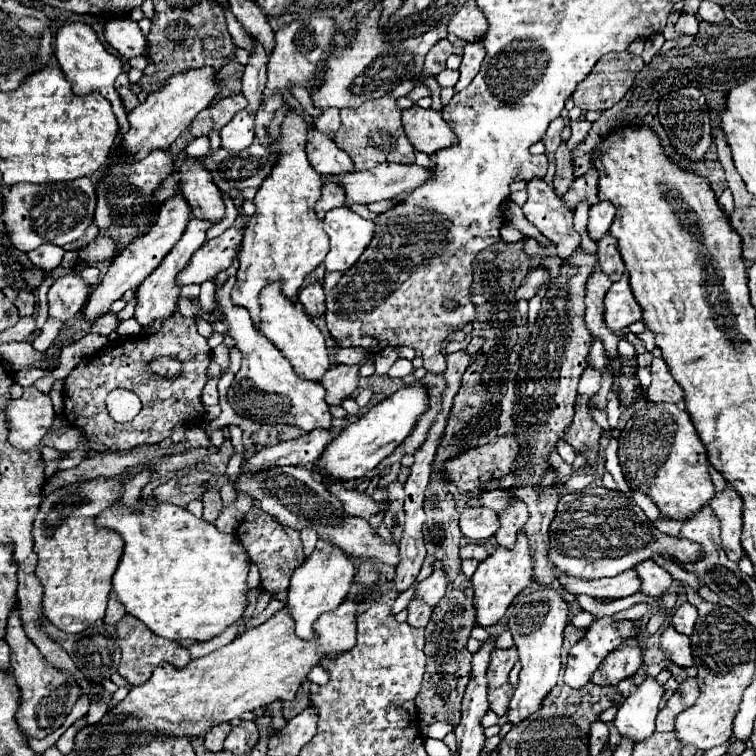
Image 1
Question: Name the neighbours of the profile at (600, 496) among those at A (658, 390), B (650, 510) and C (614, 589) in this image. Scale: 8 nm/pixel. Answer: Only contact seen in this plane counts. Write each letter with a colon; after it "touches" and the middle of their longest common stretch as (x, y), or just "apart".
A: apart
B: touches (642, 509)
C: touches (595, 578)

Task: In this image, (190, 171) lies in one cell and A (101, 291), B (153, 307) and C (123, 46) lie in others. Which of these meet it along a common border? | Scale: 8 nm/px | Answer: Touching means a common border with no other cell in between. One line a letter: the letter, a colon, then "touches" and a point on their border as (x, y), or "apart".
A: touches (187, 202)
B: touches (203, 219)
C: apart

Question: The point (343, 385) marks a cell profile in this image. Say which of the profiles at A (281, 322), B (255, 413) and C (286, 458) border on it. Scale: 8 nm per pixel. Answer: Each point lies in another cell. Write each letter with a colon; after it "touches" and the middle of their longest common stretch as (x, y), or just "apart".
A: touches (325, 372)
B: touches (325, 391)
C: apart

